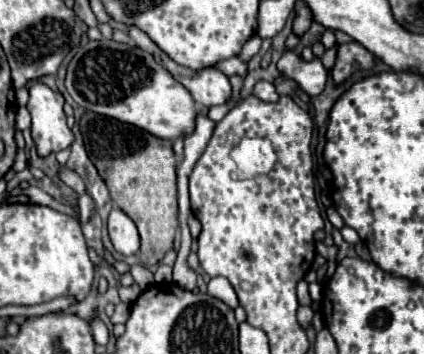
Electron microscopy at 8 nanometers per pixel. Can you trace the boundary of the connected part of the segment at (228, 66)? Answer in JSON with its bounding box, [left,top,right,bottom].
[216,56,248,78]

